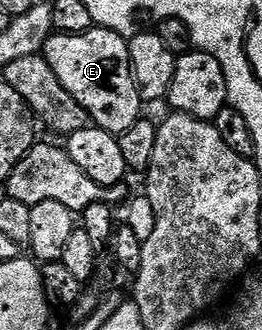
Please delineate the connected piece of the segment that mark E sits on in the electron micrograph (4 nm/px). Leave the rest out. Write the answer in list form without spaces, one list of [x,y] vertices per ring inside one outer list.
[[[96,25],[91,30],[78,35],[54,33],[46,41],[43,54],[47,65],[51,65],[55,77],[59,77],[63,89],[67,89],[67,93],[71,93],[71,97],[75,97],[75,101],[79,101],[79,105],[83,105],[83,109],[88,111],[90,120],[96,126],[119,136],[127,129],[131,129],[131,125],[135,125],[137,119],[142,118],[143,100],[135,85],[126,36]]]

